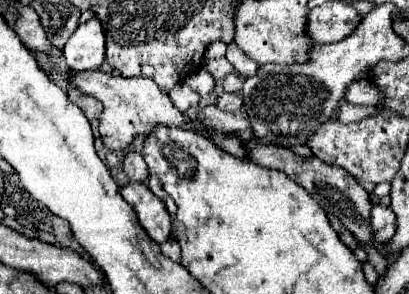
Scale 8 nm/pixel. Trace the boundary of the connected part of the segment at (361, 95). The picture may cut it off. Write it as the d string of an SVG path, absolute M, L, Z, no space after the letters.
M356 80L348 86L346 90L346 102L350 104L360 104L360 106L370 106L370 104L376 104L380 102L380 94L376 92L376 88L372 86L372 82L368 80Z

